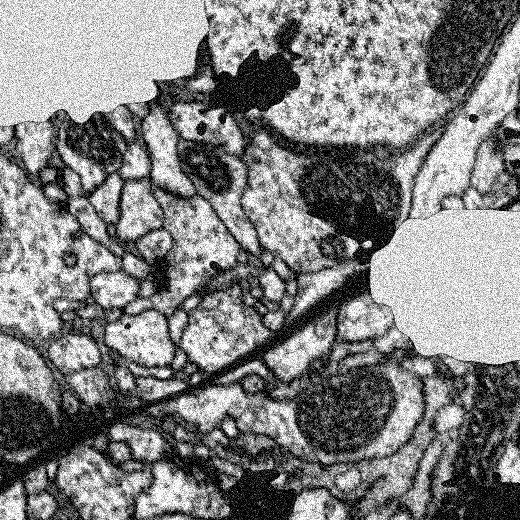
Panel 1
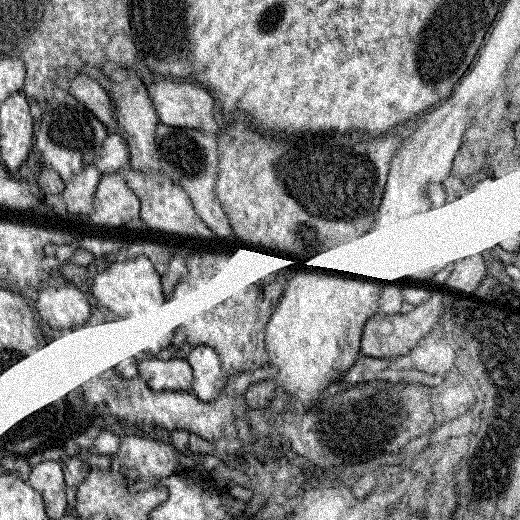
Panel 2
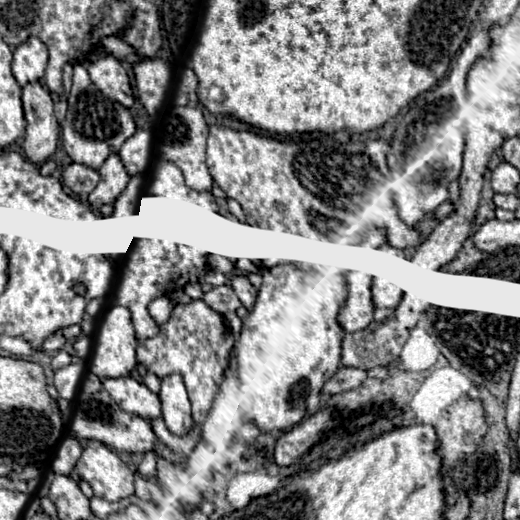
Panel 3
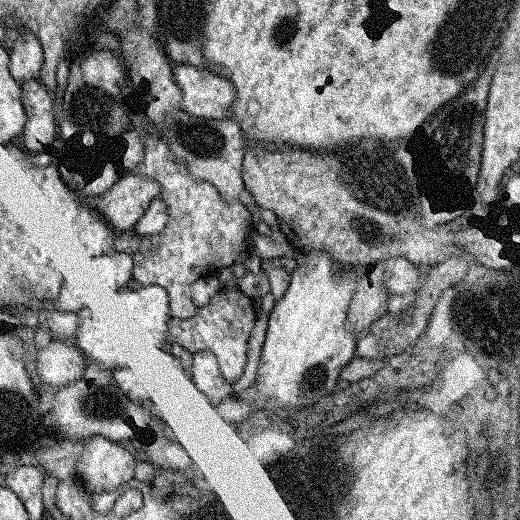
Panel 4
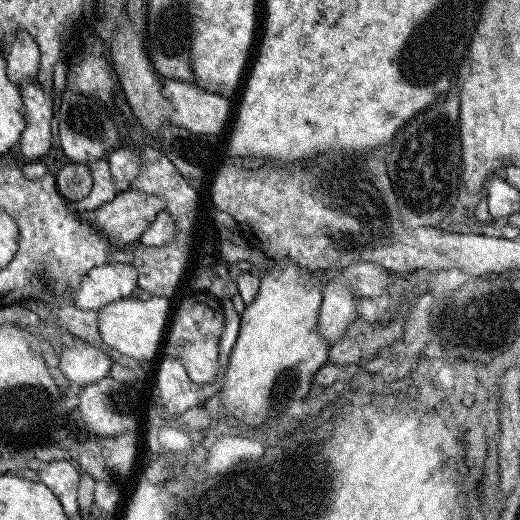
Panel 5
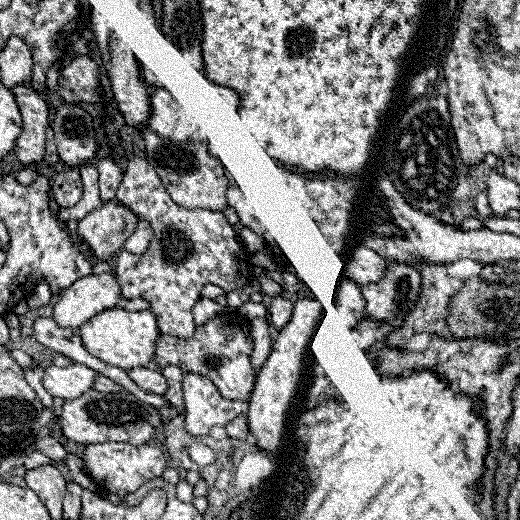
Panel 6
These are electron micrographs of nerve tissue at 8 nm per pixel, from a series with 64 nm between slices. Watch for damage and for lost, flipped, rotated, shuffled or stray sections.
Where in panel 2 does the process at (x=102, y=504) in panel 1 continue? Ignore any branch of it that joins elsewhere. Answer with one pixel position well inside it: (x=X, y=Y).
(x=115, y=517)

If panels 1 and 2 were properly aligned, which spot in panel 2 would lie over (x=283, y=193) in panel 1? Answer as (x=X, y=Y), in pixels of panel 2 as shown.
(x=257, y=174)

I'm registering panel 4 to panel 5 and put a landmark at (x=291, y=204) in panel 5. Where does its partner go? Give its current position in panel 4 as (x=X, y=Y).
(x=328, y=195)

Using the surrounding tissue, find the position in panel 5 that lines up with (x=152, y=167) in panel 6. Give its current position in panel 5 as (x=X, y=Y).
(x=168, y=159)

